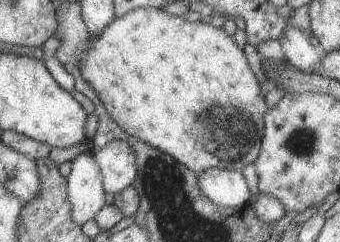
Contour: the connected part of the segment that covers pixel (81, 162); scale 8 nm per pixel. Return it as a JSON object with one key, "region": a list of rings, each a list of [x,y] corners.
{"region":[[[79,154],[70,161],[66,192],[72,209],[70,214],[76,224],[93,219],[95,212],[102,208],[102,175],[93,156]]]}

